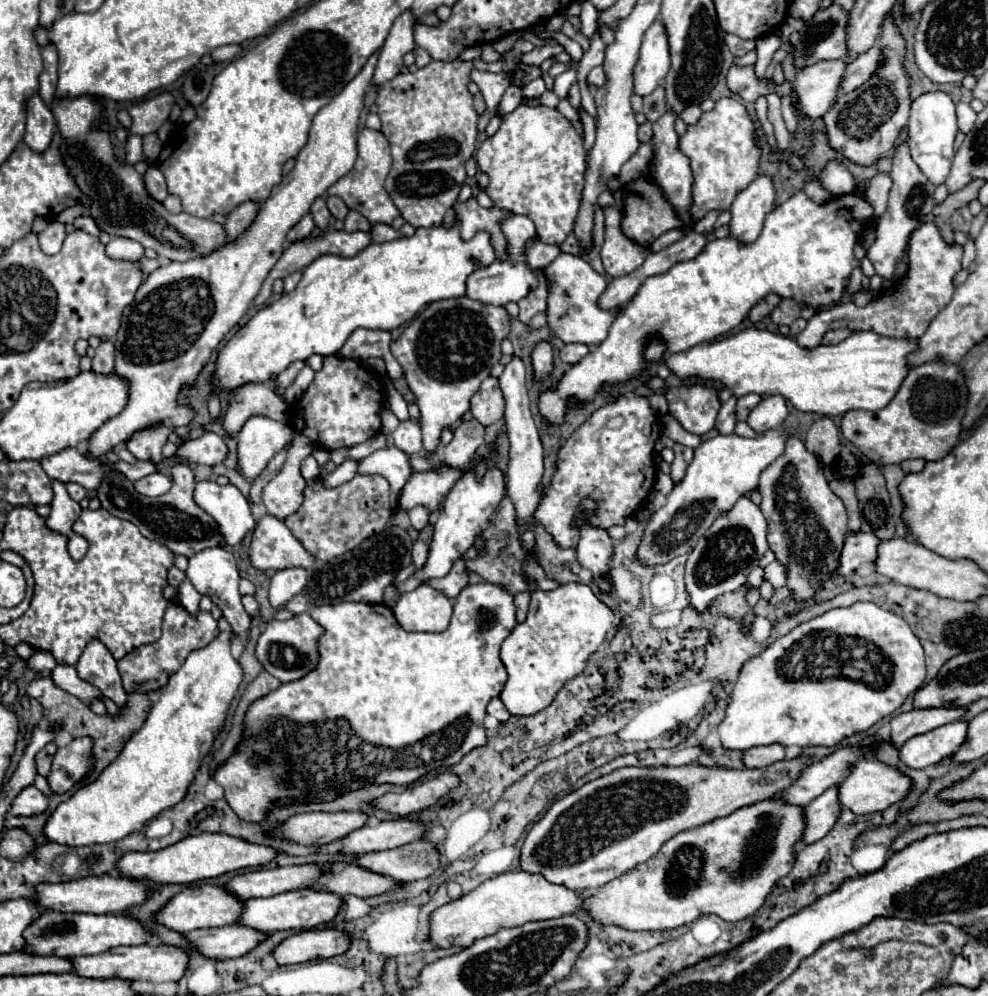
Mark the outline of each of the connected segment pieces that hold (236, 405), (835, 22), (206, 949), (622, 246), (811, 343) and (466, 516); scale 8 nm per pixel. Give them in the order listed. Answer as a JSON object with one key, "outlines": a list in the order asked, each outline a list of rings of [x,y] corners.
{"outlines":[[[[247,383],[237,389],[229,399],[229,409],[223,419],[223,429],[235,435],[243,423],[253,417],[263,415],[275,421],[287,421],[287,405],[267,383]]],[[[829,5],[827,9],[819,9],[801,29],[801,39],[793,47],[793,65],[803,69],[807,65],[815,65],[819,61],[831,59],[847,59],[847,11],[841,5]]],[[[219,927],[219,929],[199,929],[189,931],[187,937],[195,943],[195,947],[213,959],[233,959],[247,955],[253,951],[263,939],[269,935],[259,935],[259,931],[251,931],[251,927]]],[[[615,203],[605,207],[603,213],[605,213],[605,243],[601,247],[601,261],[609,277],[621,277],[635,271],[651,253],[651,249],[633,243],[621,233],[619,227],[621,213]]],[[[921,223],[909,239],[907,245],[909,269],[903,279],[893,287],[875,297],[869,305],[857,307],[853,303],[837,303],[819,311],[813,319],[809,319],[807,327],[795,337],[803,347],[817,347],[821,337],[829,329],[849,329],[849,331],[873,331],[879,335],[887,335],[891,339],[919,339],[927,329],[929,321],[951,301],[953,297],[953,277],[961,271],[963,247],[957,243],[947,245],[935,227],[935,223]]],[[[489,461],[489,471],[485,473],[485,477],[483,477],[481,483],[475,479],[475,475],[471,471],[465,471],[465,475],[455,483],[455,487],[451,489],[449,497],[445,499],[443,509],[439,511],[441,515],[435,521],[435,533],[433,533],[433,541],[431,541],[425,565],[419,567],[419,569],[415,569],[415,573],[411,573],[411,577],[407,581],[403,581],[401,585],[397,585],[395,589],[389,587],[387,593],[385,593],[385,597],[387,599],[395,599],[401,593],[417,589],[419,585],[423,585],[429,579],[445,577],[449,573],[449,567],[457,559],[461,559],[465,555],[465,551],[473,545],[475,537],[481,533],[481,525],[493,515],[493,511],[499,505],[499,501],[501,501],[503,495],[505,495],[503,475],[501,475],[501,471],[491,461]]]]}

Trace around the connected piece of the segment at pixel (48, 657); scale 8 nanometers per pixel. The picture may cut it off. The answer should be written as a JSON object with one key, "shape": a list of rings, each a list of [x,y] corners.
{"shape":[[[35,651],[29,659],[27,659],[27,667],[31,671],[37,671],[37,673],[43,673],[43,671],[51,671],[55,667],[55,659],[51,653],[47,651]]]}

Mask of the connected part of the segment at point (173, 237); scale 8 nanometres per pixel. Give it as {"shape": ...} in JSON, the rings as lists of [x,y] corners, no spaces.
{"shape":[[[87,95],[77,99],[59,99],[53,113],[57,119],[57,129],[63,135],[61,155],[65,165],[81,191],[91,199],[91,215],[101,231],[115,237],[135,239],[143,247],[155,249],[159,257],[169,261],[189,261],[211,255],[211,251],[231,243],[231,239],[227,239],[227,231],[223,231],[223,225],[215,223],[213,219],[199,219],[187,213],[171,215],[161,203],[147,195],[143,177],[131,165],[115,159],[109,135],[105,131],[93,131],[93,123],[101,113],[99,101]]]}

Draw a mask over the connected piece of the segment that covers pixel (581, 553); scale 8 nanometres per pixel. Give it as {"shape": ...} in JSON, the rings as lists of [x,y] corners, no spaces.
{"shape":[[[579,517],[575,523],[581,525],[581,539],[577,545],[577,559],[585,569],[593,571],[595,583],[603,589],[609,591],[609,559],[613,555],[611,547],[611,537],[603,529],[593,529],[583,523],[583,517]]]}

